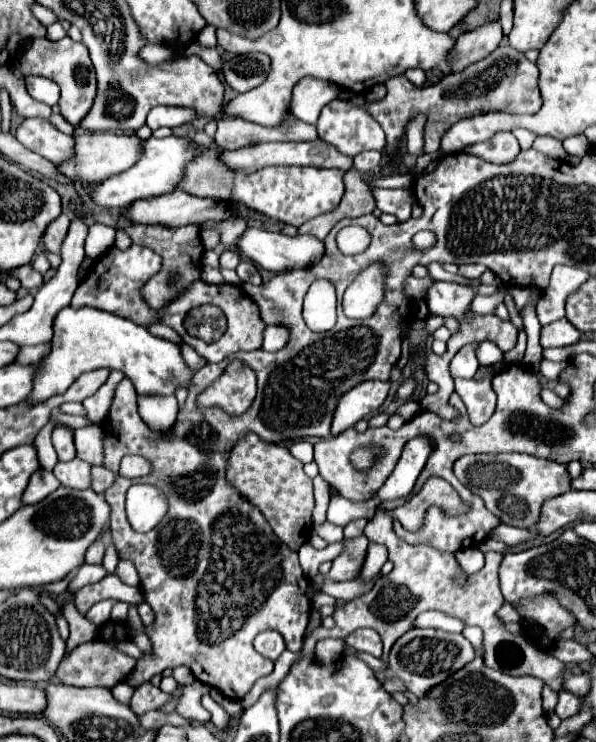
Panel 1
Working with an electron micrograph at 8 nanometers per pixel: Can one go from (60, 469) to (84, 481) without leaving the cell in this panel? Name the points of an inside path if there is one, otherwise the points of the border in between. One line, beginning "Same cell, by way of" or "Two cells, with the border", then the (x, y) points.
Same cell, by way of (72, 474)

